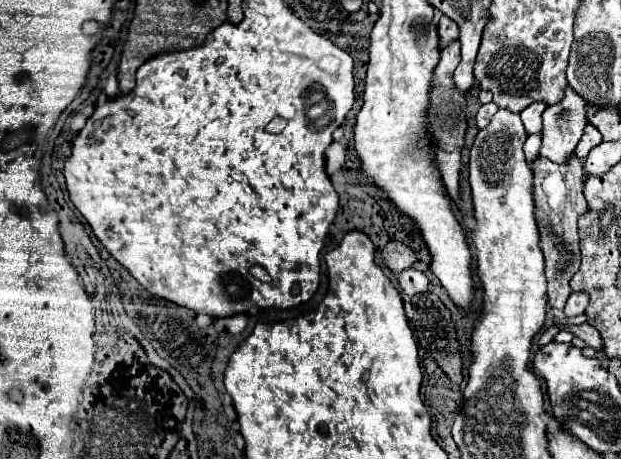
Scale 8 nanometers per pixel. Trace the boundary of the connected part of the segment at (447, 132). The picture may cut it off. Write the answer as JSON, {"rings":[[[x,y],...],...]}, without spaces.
{"rings":[[[452,40],[446,48],[442,48],[442,60],[434,72],[434,92],[432,92],[432,104],[428,110],[428,118],[432,124],[432,132],[436,136],[438,146],[444,152],[452,152],[456,148],[464,146],[464,134],[466,134],[466,98],[465,94],[458,94],[454,88],[452,74],[460,62],[460,40]]]}

